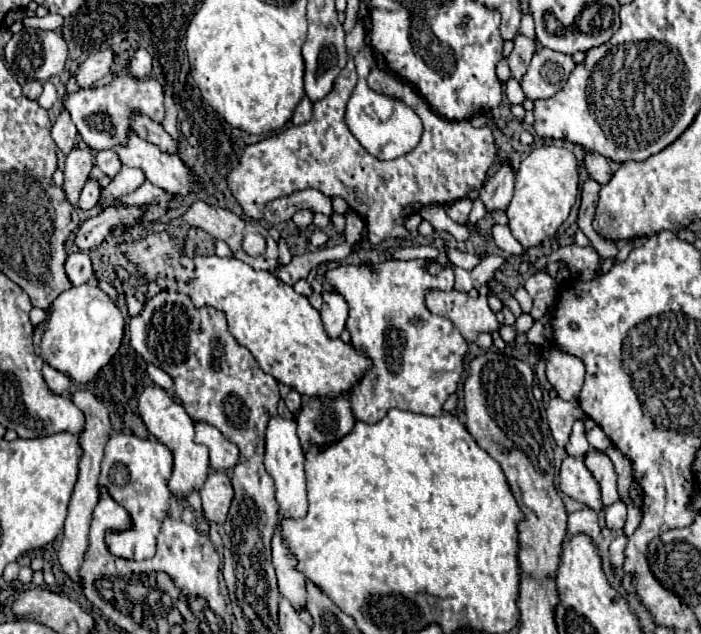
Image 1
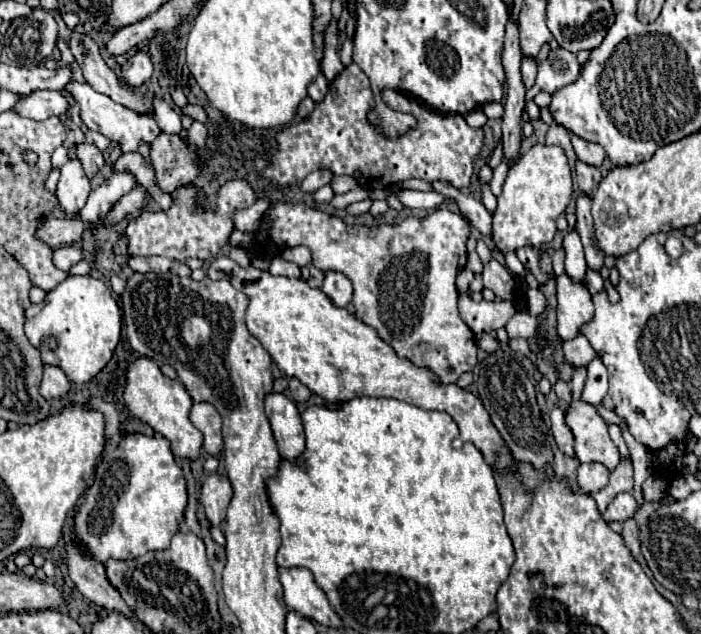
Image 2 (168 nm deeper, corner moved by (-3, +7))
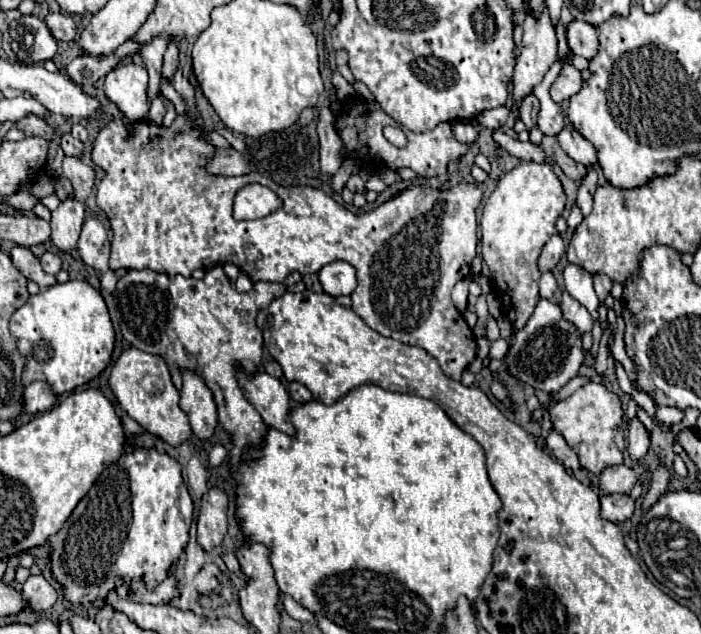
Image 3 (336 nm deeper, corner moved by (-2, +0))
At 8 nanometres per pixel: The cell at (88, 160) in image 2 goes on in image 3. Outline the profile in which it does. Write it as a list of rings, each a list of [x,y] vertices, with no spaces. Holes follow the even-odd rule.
[[[62,134],[62,142],[60,142],[64,154],[68,156],[80,156],[84,152],[84,144],[76,138],[72,138],[72,134]]]

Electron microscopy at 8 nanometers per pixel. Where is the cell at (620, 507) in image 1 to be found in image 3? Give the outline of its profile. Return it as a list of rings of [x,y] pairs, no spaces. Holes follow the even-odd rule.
[[[606,494],[600,498],[602,518],[610,522],[628,520],[634,514],[634,500],[628,494]]]

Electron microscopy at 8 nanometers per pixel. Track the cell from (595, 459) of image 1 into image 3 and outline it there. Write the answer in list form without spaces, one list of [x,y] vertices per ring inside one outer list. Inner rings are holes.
[[[594,382],[584,384],[574,394],[556,402],[550,408],[552,428],[560,436],[564,436],[564,440],[574,452],[578,450],[576,454],[580,458],[580,466],[590,474],[600,474],[610,466],[622,464],[626,450],[626,442],[622,434],[622,426],[624,426],[622,416],[624,412],[620,406],[620,398],[614,392],[610,392],[604,384],[594,384]]]

